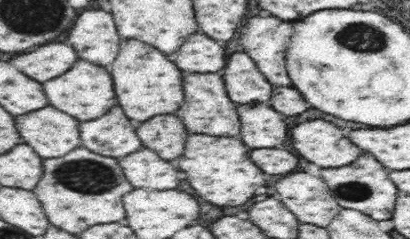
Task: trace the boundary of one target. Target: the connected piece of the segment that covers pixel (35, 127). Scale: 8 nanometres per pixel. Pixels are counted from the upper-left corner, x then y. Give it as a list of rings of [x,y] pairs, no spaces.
[[[46,105],[34,113],[18,115],[16,129],[22,141],[42,159],[64,157],[82,147],[80,121],[52,105]]]

